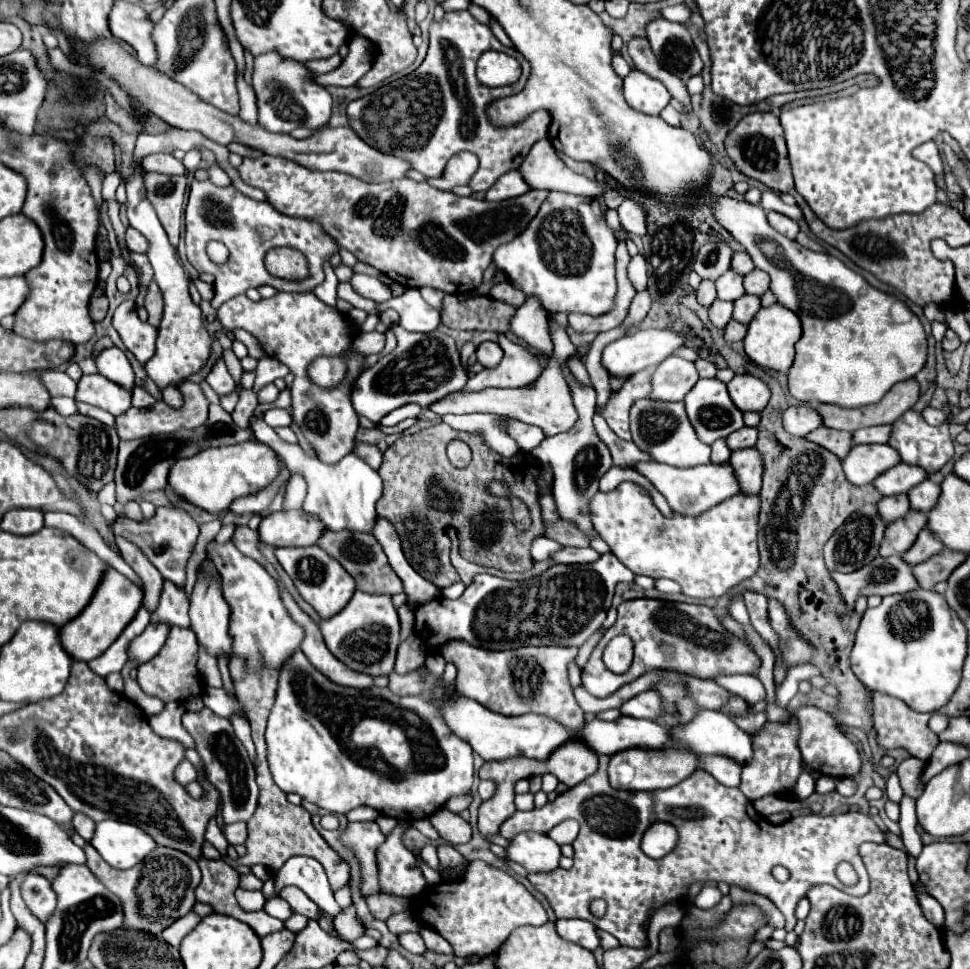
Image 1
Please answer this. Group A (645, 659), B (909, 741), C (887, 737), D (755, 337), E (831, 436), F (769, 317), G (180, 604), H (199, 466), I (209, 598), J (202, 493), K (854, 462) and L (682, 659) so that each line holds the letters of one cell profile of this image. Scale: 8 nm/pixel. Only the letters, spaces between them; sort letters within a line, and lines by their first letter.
A L
B C
D F
E
G
H J
I
K

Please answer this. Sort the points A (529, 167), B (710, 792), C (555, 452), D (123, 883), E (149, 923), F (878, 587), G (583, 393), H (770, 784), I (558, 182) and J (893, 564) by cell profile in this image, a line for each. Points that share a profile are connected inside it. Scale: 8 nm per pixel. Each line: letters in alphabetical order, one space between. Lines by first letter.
A I
B
C G
D E
F J
H

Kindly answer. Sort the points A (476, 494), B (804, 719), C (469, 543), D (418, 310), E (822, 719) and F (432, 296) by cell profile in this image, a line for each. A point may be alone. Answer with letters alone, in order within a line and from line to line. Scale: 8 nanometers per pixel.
A C
B E
D
F

